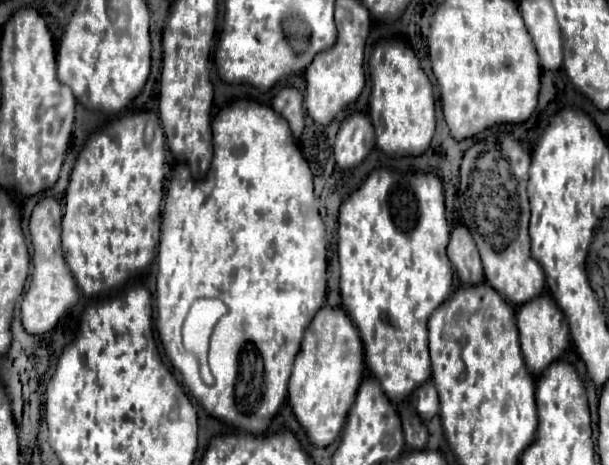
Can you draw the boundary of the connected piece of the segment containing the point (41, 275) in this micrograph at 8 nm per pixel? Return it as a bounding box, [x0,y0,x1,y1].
[21,198,79,334]

